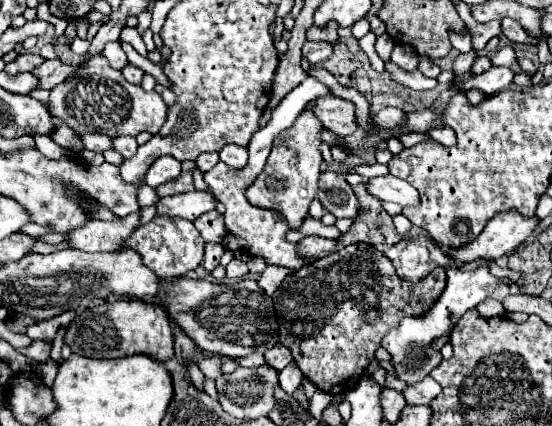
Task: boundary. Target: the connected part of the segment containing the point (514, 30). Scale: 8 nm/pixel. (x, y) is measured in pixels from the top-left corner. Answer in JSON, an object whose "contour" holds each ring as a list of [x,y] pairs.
{"contour":[[[504,18],[500,22],[500,28],[502,28],[502,34],[510,40],[510,42],[530,42],[530,38],[526,36],[524,28],[518,24],[518,20],[512,20],[512,18]]]}

